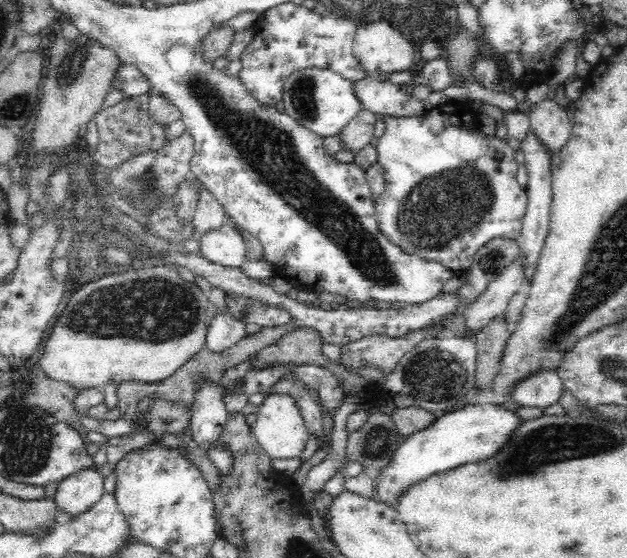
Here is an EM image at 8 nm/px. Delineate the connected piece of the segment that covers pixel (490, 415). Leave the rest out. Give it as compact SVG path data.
M485 400L473 406L466 406L462 410L440 413L428 428L406 436L392 460L380 470L373 481L374 492L378 497L376 501L390 506L406 489L426 477L497 455L509 443L510 435L521 422L512 410L492 406Z

